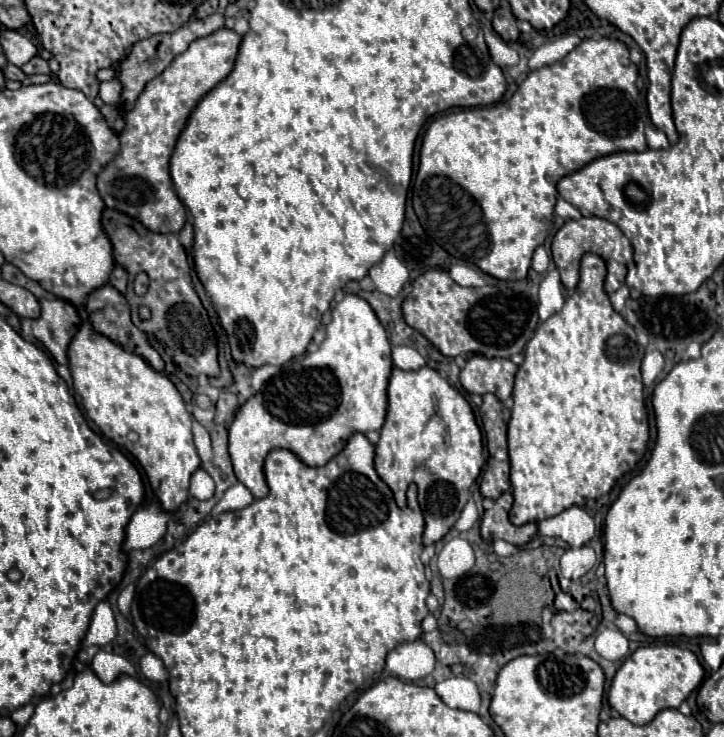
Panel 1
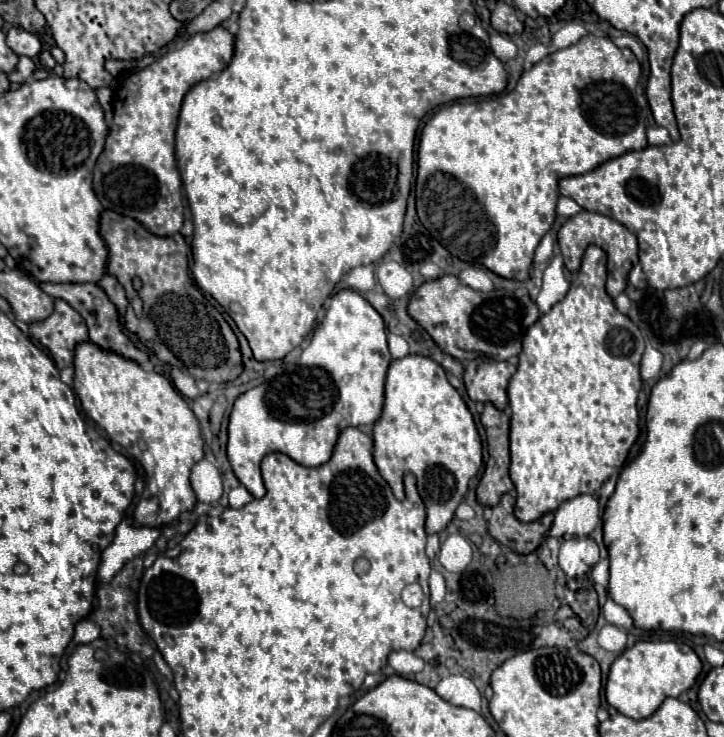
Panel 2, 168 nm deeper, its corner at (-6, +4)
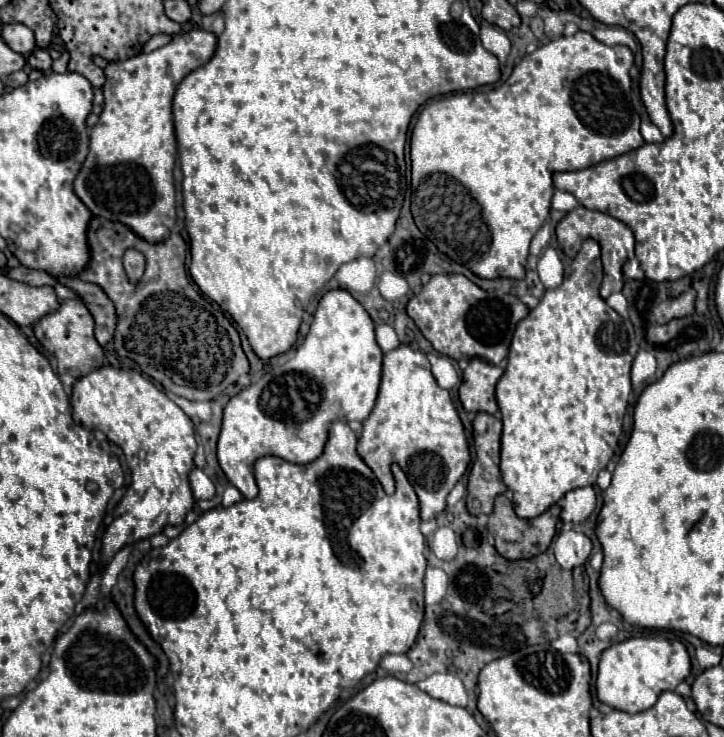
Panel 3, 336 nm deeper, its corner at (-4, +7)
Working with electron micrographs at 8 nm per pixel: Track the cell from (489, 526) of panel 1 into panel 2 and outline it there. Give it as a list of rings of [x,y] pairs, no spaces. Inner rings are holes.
[[[509,493],[503,495],[499,505],[493,509],[493,517],[489,519],[489,533],[501,545],[507,545],[517,553],[531,553],[539,547],[541,535],[549,531],[553,515],[549,513],[545,517],[545,523],[541,521],[521,523],[515,519],[513,507],[515,507],[515,499]]]

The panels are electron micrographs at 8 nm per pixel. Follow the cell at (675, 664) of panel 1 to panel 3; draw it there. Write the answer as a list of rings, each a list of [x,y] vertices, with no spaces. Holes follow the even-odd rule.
[[[629,638],[611,644],[599,658],[595,690],[599,702],[635,714],[651,708],[661,692],[675,690],[689,676],[691,660],[679,640],[665,638]]]

